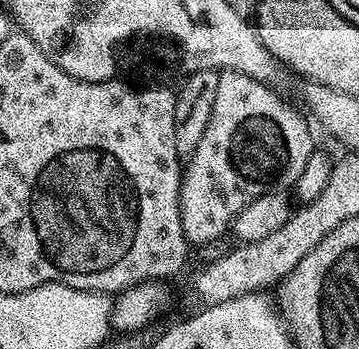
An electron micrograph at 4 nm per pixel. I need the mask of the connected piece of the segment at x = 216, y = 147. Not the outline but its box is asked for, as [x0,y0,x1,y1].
[179,69,317,244]

